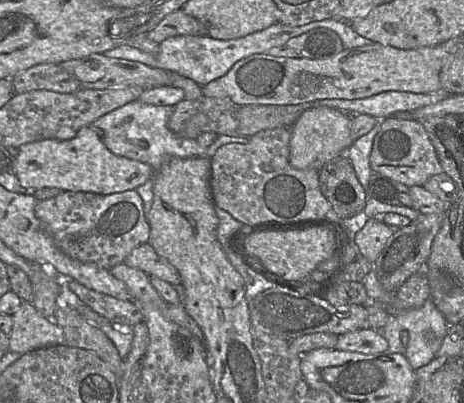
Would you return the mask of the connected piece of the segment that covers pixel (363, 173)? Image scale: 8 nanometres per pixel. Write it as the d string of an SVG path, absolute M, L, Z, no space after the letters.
M380 121L367 134L355 140L345 151L345 156L351 162L356 176L366 191L372 169L369 157L372 150L373 140L380 130Z

